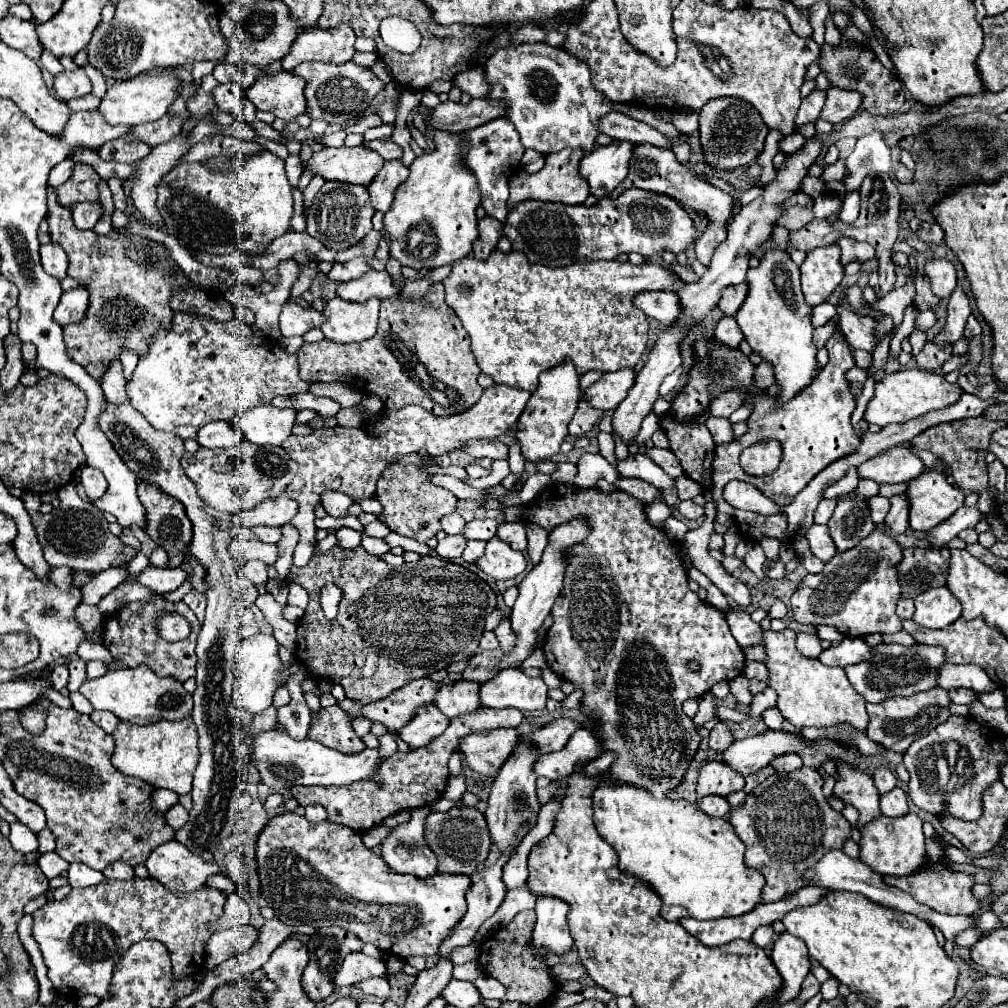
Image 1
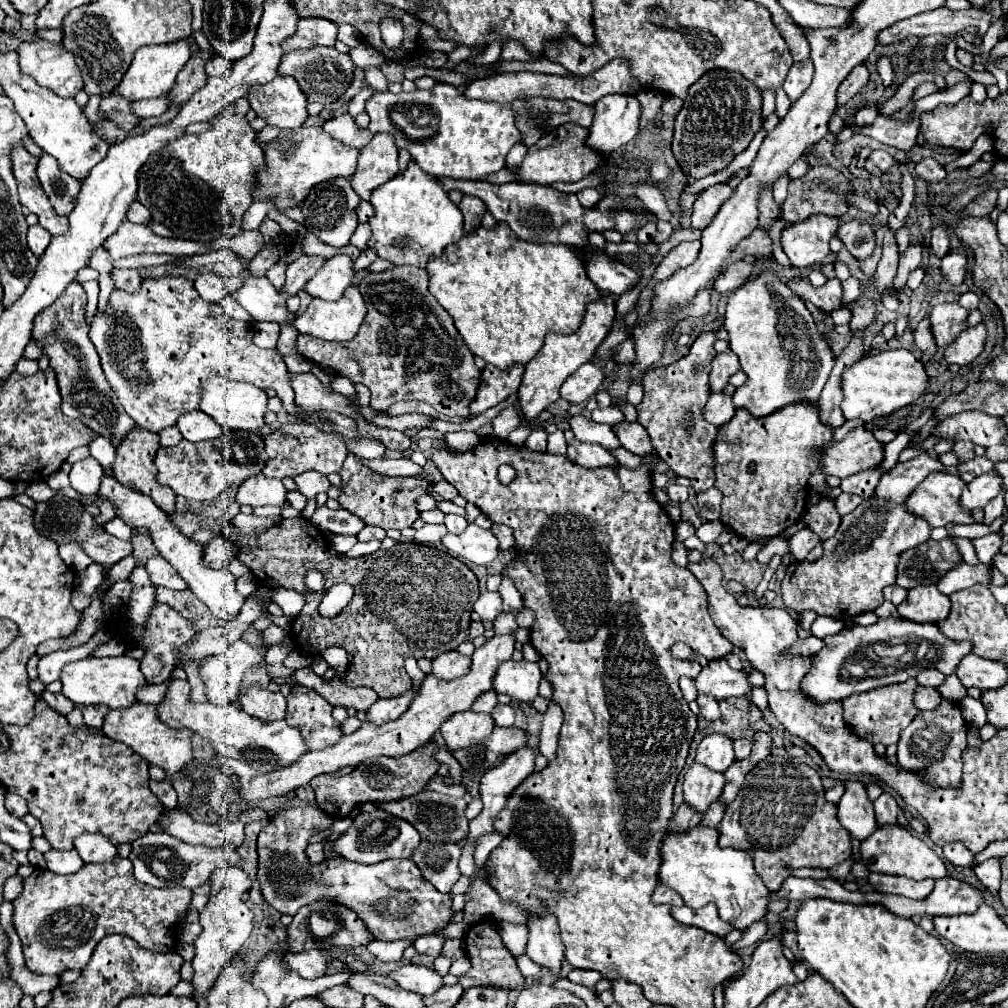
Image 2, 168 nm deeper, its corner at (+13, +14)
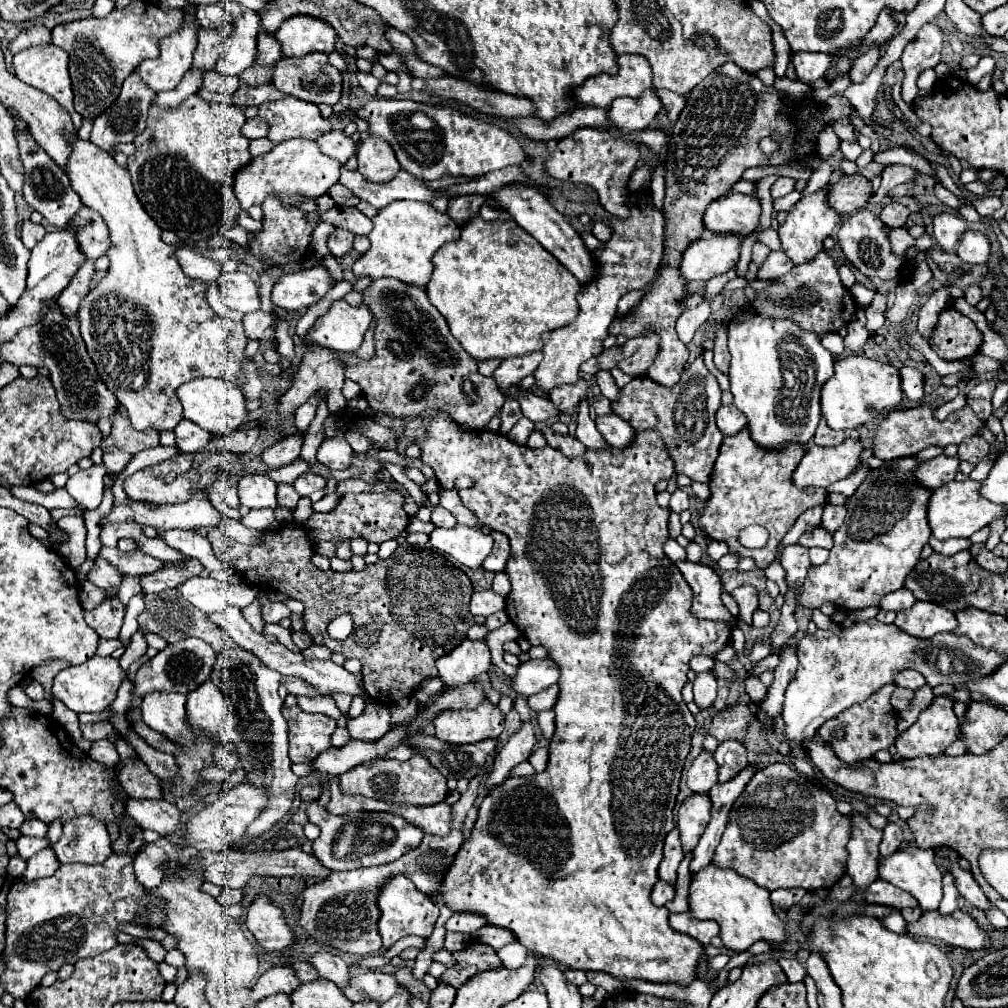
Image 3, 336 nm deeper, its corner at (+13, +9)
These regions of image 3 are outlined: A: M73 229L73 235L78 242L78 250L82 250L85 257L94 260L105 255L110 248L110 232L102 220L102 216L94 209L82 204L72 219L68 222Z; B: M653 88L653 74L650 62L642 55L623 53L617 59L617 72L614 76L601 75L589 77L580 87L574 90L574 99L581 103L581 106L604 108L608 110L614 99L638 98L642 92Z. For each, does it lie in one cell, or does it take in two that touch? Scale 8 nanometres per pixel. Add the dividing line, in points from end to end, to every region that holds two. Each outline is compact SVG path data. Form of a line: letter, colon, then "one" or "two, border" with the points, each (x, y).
A: one
B: one

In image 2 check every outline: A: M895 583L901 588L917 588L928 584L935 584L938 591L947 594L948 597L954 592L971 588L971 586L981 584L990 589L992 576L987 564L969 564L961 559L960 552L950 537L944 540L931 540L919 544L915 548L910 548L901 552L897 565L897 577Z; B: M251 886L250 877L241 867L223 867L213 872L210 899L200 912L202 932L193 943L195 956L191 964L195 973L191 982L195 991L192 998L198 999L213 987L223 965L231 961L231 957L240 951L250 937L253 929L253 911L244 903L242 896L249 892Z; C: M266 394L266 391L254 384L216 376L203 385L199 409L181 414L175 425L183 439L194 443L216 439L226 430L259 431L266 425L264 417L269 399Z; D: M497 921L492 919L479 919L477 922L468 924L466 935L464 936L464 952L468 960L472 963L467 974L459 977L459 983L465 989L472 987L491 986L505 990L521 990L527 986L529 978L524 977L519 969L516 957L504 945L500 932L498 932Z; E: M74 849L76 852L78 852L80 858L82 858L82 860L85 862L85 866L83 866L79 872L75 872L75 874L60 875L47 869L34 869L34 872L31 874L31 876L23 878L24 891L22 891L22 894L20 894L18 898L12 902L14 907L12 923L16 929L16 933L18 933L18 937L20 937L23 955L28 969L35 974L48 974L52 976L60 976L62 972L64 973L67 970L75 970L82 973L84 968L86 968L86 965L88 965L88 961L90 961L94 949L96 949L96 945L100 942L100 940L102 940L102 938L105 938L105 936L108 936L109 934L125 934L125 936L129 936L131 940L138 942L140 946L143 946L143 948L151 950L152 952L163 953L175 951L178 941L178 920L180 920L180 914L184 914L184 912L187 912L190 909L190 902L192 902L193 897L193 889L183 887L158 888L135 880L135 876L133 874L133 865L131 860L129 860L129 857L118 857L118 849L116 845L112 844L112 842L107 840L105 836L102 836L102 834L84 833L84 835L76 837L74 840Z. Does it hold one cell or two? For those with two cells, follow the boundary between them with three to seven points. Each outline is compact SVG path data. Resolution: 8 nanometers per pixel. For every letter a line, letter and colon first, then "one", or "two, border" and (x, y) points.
A: two, border (961, 559), (946, 571), (935, 584)
B: one
C: two, border (198, 409), (209, 415), (225, 430)
D: one
E: two, border (117, 857), (115, 856), (104, 862), (85, 863)

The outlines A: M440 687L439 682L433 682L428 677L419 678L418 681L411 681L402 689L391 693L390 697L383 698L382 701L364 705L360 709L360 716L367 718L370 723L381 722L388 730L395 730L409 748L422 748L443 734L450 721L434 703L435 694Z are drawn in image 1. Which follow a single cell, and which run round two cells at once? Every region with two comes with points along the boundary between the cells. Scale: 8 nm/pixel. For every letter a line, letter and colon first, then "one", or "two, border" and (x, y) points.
A: two, border (433, 702), (430, 701), (421, 705), (397, 731)

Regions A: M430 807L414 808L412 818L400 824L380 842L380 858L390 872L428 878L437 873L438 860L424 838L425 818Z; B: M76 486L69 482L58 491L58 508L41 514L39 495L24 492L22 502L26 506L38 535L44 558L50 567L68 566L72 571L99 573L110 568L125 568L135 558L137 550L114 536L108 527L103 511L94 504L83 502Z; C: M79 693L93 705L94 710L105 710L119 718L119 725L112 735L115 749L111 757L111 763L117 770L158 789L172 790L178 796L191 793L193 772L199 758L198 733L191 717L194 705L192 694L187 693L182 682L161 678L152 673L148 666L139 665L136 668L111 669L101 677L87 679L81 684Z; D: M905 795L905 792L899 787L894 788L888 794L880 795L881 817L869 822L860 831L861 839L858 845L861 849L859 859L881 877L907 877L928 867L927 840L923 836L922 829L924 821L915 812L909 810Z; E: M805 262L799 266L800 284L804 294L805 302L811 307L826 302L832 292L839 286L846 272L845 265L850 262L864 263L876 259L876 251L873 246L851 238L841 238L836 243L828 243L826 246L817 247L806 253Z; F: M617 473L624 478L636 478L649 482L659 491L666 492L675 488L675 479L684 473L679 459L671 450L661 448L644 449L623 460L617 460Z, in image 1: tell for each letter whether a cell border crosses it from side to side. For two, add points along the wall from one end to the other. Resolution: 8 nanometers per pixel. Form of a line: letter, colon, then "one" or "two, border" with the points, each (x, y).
A: one
B: one
C: two, border (190, 716), (178, 720), (159, 719), (148, 724), (138, 724), (126, 720), (120, 721)
D: two, border (909, 812), (900, 817), (882, 815)
E: two, border (836, 242), (841, 251), (839, 260), (843, 267)
F: two, border (642, 452), (658, 465), (674, 479)

